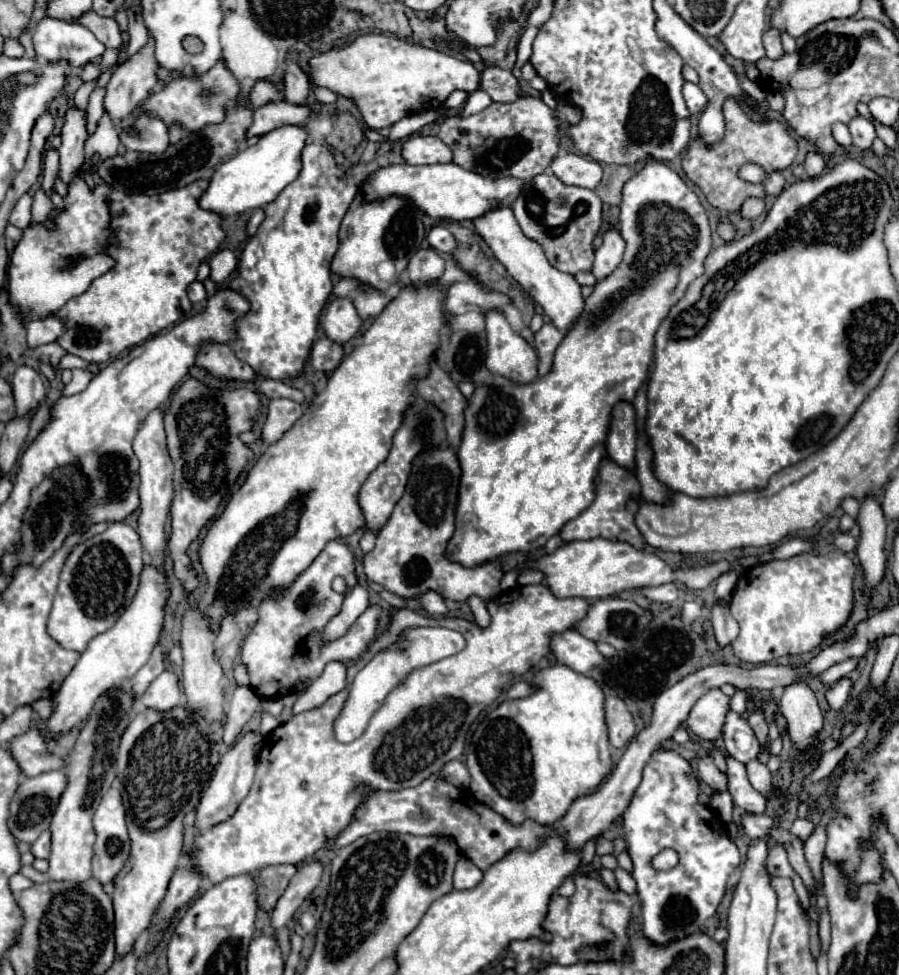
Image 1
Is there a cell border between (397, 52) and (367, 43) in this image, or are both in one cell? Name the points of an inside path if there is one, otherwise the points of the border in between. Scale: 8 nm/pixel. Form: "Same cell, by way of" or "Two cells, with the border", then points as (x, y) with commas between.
Same cell, by way of (397, 57)

